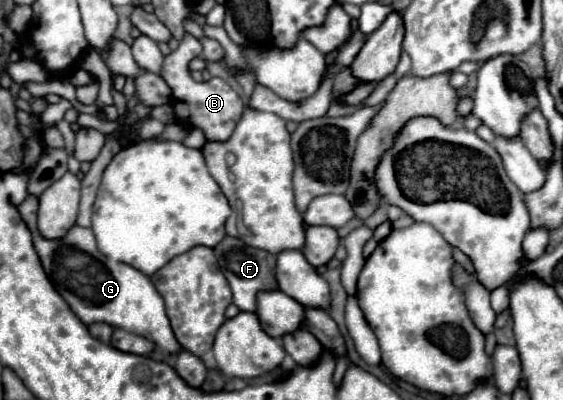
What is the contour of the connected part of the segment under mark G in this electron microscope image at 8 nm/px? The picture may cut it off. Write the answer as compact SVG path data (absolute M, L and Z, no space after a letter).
M29 195L19 205L19 213L33 233L33 245L43 263L43 269L47 271L47 277L55 285L57 293L67 301L71 311L85 325L103 321L111 327L121 327L125 331L145 335L165 353L175 353L181 349L165 315L163 299L147 275L125 263L111 261L103 253L99 253L93 231L87 227L73 225L63 243L61 239L41 239L41 233L37 231L37 203L33 195Z

